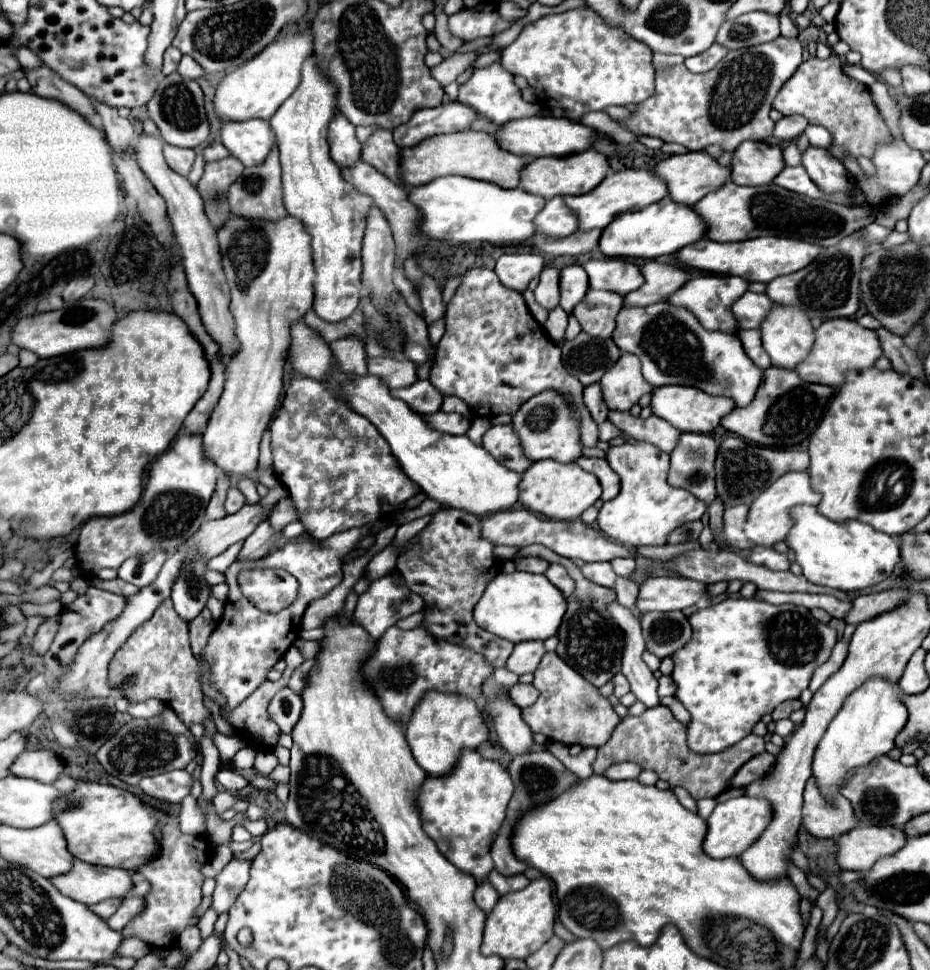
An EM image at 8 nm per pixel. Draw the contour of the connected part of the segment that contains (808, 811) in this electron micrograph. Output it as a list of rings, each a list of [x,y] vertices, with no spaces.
[[[810,777],[804,789],[802,823],[806,831],[810,831],[810,835],[826,839],[826,837],[836,837],[854,829],[856,817],[852,813],[848,799],[840,797],[840,805],[832,807],[832,803],[820,795],[816,779]]]

